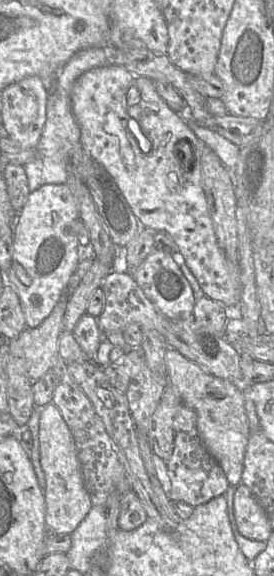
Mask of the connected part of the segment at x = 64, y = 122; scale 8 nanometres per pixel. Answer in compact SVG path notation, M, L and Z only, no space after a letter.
M89 48L76 53L53 79L52 89L47 99L46 122L40 140L35 148L35 156L23 165L30 192L47 184L65 184L67 164L71 155L80 146L80 129L71 106L71 91L77 79L89 70L109 65L103 48Z

